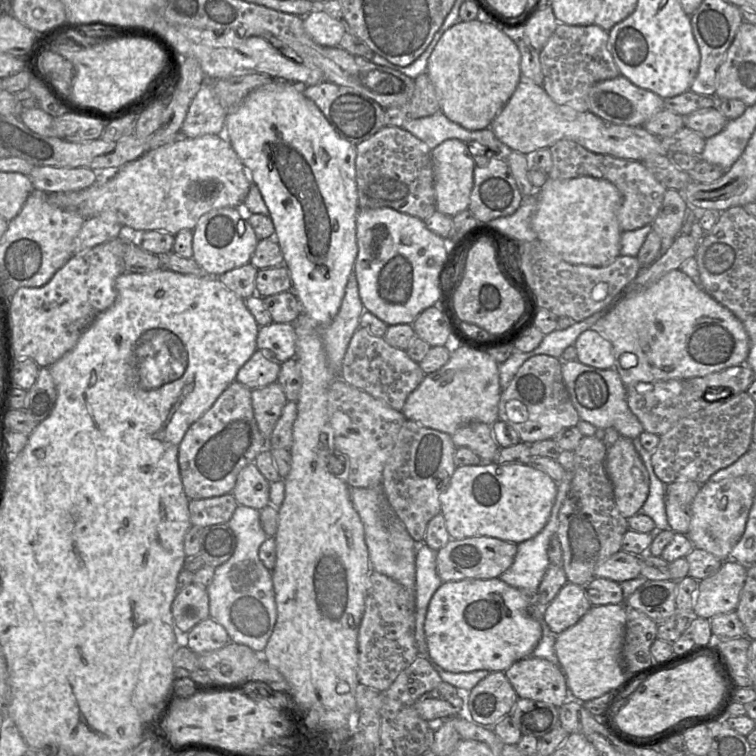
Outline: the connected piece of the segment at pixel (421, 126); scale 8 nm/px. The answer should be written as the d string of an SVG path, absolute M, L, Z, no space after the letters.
M441 110L431 116L407 121L402 128L425 142L431 150L447 139L459 139L464 143L476 141L486 146L498 146L504 159L512 151L490 128L467 130L451 121Z

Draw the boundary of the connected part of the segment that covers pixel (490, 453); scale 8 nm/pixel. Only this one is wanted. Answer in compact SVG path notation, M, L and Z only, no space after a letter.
M471 423L460 427L451 437L456 447L470 449L482 462L494 462L500 450L493 437L491 425L484 423Z

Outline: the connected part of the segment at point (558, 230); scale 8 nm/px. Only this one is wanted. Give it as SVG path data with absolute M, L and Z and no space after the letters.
M582 176L568 180L547 178L538 191L538 204L531 227L538 240L558 257L573 265L605 267L621 252L622 231L617 214L622 205L619 189L610 181Z

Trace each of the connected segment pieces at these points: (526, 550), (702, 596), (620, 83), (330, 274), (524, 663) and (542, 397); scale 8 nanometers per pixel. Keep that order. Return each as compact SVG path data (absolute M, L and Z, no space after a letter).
M555 503L550 518L544 527L544 529L537 534L535 537L518 544L517 554L511 567L503 573L499 578L509 586L516 588L523 593L534 596L536 594L542 579L547 572L550 561L549 561L549 545L551 539L556 536L558 530L558 508L561 503Z
M728 559L714 575L700 580L692 615L711 619L716 615L735 611L748 566Z
M622 75L596 83L589 93L589 111L617 125L643 126L663 108L664 100L661 97L634 85Z
M272 80L270 83L255 89L237 107L228 110L225 119L224 136L248 169L252 184L258 187L267 205L269 217L275 227L275 239L283 254L283 265L287 267L292 280L291 290L300 301L302 312L313 319L319 326L328 326L339 311L348 278L353 271L358 254L356 234L359 204L355 169L356 145L338 135L318 106L303 94L301 85L283 80Z
M529 656L514 663L505 675L518 698L560 707L569 699L566 677L559 664Z
M537 355L525 361L522 364L522 366L518 369L517 373L515 374L513 379L510 381L507 388L502 390L499 405L498 405L498 419L503 421L510 427L512 427L517 432L520 442L523 442L528 445L531 445L543 440L552 440L555 437L555 435L558 434L561 430L564 430L569 427L576 427L576 425L580 421L580 418L571 402L571 399L569 397L568 391L566 389L564 380L562 377L562 361L558 358L554 358L547 355Z

